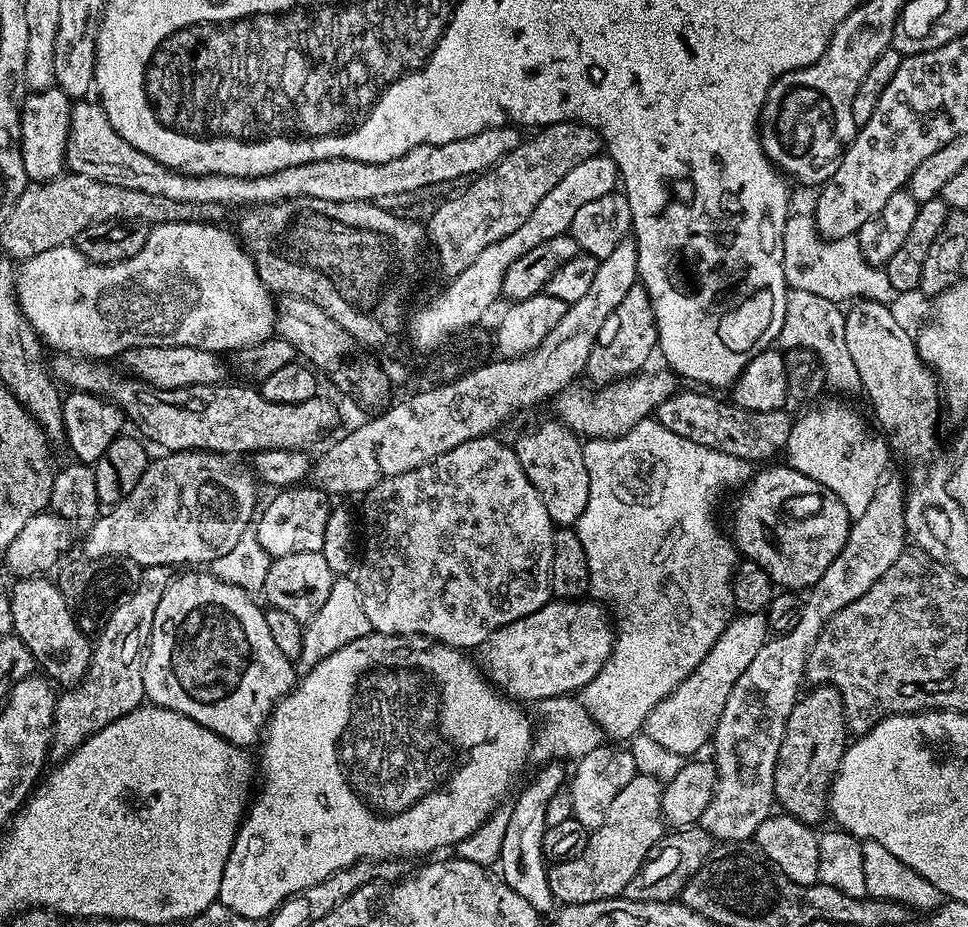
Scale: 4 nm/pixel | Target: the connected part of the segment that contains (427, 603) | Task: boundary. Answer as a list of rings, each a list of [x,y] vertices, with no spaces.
[[[495,435],[479,436],[470,442],[462,442],[454,446],[437,460],[418,466],[406,474],[398,474],[394,478],[386,478],[378,482],[371,490],[363,493],[364,526],[362,522],[362,544],[364,540],[364,557],[358,560],[358,570],[354,579],[360,587],[362,610],[366,610],[366,618],[370,618],[372,631],[387,636],[427,636],[430,640],[439,640],[452,648],[476,650],[487,636],[494,630],[505,628],[510,622],[526,618],[534,614],[542,606],[550,603],[552,596],[552,559],[554,558],[554,525],[550,514],[546,514],[546,506],[542,506],[542,498],[538,490],[522,474],[522,466],[518,463],[515,447],[495,440]]]

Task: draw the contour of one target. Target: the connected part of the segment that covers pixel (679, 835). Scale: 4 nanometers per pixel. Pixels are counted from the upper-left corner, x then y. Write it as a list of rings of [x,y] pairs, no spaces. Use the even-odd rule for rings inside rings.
[[[693,826],[669,831],[666,842],[661,843],[655,855],[645,860],[638,874],[630,878],[630,882],[624,887],[623,895],[629,900],[646,902],[675,901],[683,893],[686,882],[694,878],[694,874],[712,855],[713,847],[712,836],[705,828]]]

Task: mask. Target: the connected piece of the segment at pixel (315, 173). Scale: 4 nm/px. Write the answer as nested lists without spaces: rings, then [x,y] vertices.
[[[80,98],[72,105],[70,114],[70,130],[68,141],[64,151],[64,163],[69,173],[77,172],[86,178],[94,178],[94,182],[106,182],[106,186],[122,186],[122,190],[142,190],[146,194],[162,194],[162,198],[174,198],[174,202],[218,202],[225,206],[232,204],[244,204],[243,206],[255,206],[258,204],[276,204],[279,200],[293,200],[294,198],[322,198],[330,202],[384,202],[388,195],[401,194],[406,191],[423,193],[424,188],[432,188],[435,184],[446,184],[450,180],[460,180],[463,176],[473,177],[494,167],[500,160],[506,158],[522,141],[519,127],[503,124],[497,128],[482,130],[482,134],[474,134],[470,138],[458,138],[454,142],[442,142],[441,144],[423,144],[414,146],[406,154],[394,158],[390,162],[354,162],[350,158],[330,158],[318,162],[306,162],[298,166],[290,166],[286,170],[278,170],[269,176],[223,176],[222,174],[210,174],[209,176],[188,176],[184,172],[176,172],[172,168],[162,166],[162,162],[154,162],[150,154],[142,154],[114,126],[110,126],[110,118],[106,118],[106,110],[98,102],[91,104],[91,99]]]

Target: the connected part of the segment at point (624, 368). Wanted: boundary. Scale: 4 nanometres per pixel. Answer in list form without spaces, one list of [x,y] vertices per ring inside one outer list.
[[[636,283],[626,293],[626,298],[618,302],[618,310],[610,314],[601,330],[598,331],[596,349],[590,354],[586,376],[596,386],[613,384],[615,380],[626,380],[643,372],[649,367],[648,359],[657,351],[658,330],[654,318],[654,306],[650,302],[650,294],[646,294],[643,284]]]

